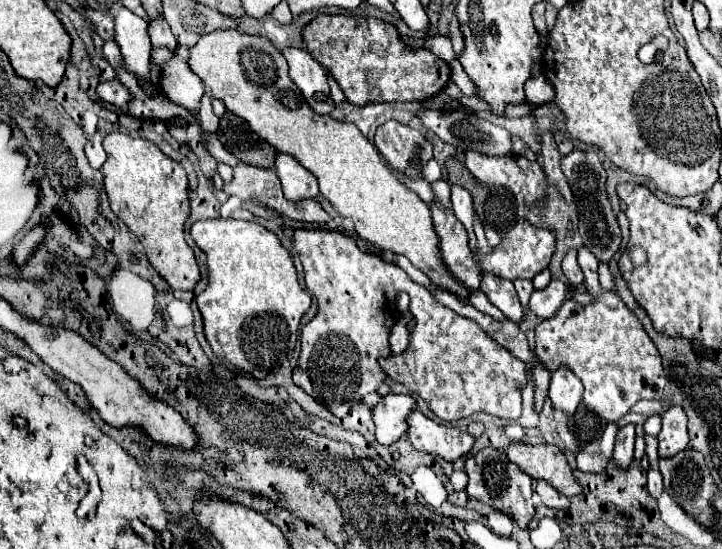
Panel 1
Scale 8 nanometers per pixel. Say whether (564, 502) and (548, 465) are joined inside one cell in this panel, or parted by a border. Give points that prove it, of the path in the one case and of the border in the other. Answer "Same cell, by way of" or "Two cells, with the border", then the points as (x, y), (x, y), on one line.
Two cells, with the border (534, 481), (547, 481), (548, 483), (550, 483), (550, 485), (552, 485), (552, 487), (555, 487), (560, 493), (562, 493), (562, 495), (571, 498)

